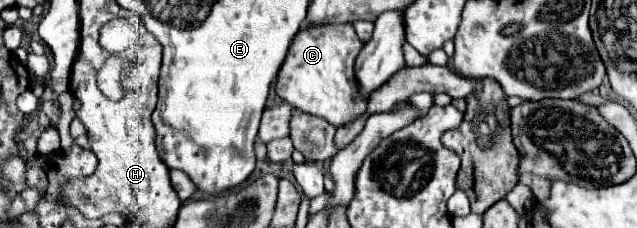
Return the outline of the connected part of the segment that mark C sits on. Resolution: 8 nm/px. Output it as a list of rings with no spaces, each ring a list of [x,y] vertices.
[[[326,24],[326,28],[304,28],[294,36],[286,60],[278,72],[278,80],[276,80],[278,96],[306,114],[328,120],[336,128],[352,122],[354,118],[362,116],[368,110],[368,96],[360,92],[358,80],[354,76],[354,60],[362,46],[364,42],[356,36],[352,24]]]

